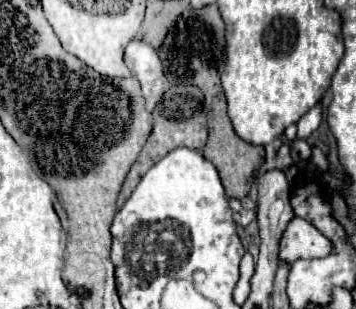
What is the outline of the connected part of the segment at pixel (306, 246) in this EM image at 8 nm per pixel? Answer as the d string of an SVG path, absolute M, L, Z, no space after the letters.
M293 218L279 244L279 260L293 264L299 258L323 258L329 256L333 244L325 238L311 222L303 218Z

